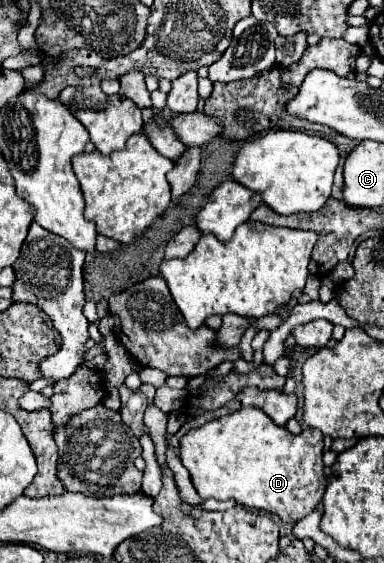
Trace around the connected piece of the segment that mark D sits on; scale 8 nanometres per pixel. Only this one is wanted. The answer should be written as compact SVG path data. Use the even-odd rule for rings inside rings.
M240 408L234 414L206 422L200 428L192 428L180 438L180 460L190 472L190 480L202 500L236 500L240 506L266 510L276 514L286 524L296 524L312 510L324 496L326 478L322 464L322 432L316 428L304 428L300 434L290 434L284 426L274 424L260 408Z

